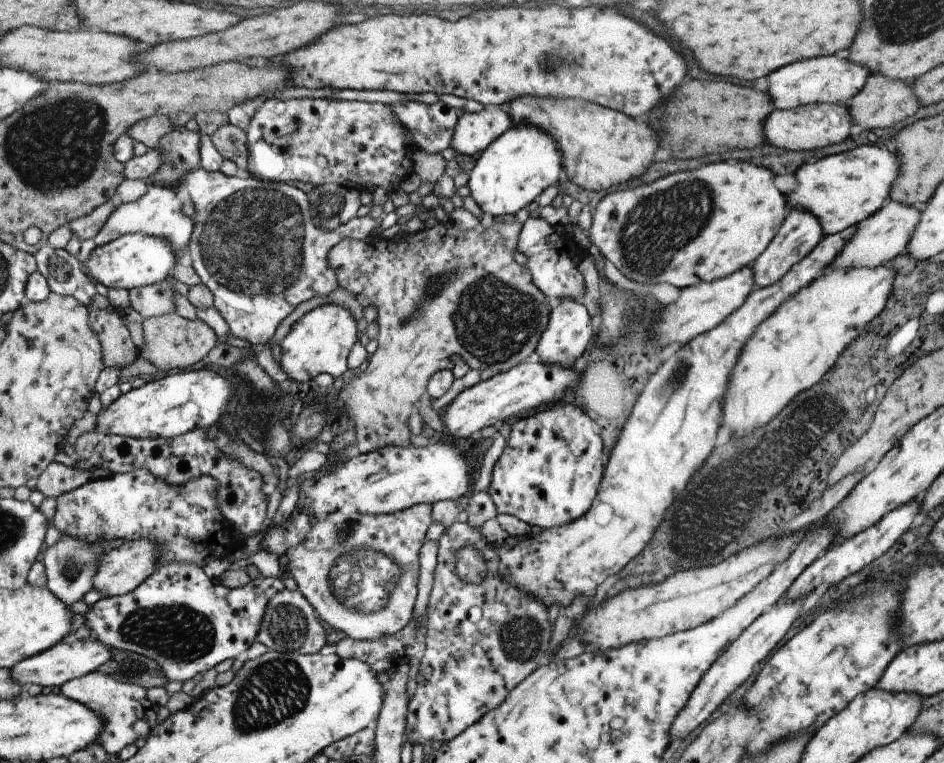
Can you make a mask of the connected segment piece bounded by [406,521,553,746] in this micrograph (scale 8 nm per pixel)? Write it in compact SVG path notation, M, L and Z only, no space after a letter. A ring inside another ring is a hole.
M456 521L450 528L447 528L439 541L439 553L437 556L437 565L434 573L434 584L429 596L427 606L427 635L426 646L424 647L423 657L420 659L419 670L417 674L417 689L415 695L409 700L407 712L407 735L412 745L415 743L425 744L427 740L440 740L446 742L452 740L456 735L464 732L471 724L480 720L488 711L494 710L500 706L501 702L507 697L507 694L516 688L529 674L538 668L539 659L549 650L550 639L553 627L548 621L548 608L542 601L535 599L532 595L518 590L516 587L509 585L499 577L497 571L499 565L499 556L494 549L491 549L485 537L480 534L480 530L472 528L467 522L459 523ZM463 547L475 547L483 556L486 565L486 574L479 583L467 583L457 575L457 554Z

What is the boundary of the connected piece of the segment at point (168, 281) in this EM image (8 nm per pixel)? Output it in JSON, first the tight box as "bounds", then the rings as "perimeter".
{"bounds":[129,274,176,319],"perimeter":[[[173,274],[168,275],[164,280],[129,290],[131,307],[137,310],[144,319],[157,317],[166,313],[176,313],[176,278]]]}

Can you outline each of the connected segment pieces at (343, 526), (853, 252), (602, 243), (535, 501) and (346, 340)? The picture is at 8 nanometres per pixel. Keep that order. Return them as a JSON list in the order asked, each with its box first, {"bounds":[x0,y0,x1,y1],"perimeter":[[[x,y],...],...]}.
[{"bounds":[284,503,433,640],"perimeter":[[[422,503],[411,506],[403,511],[393,512],[389,515],[361,515],[341,514],[340,512],[331,514],[328,518],[318,521],[312,528],[307,537],[294,548],[288,549],[284,556],[284,566],[290,572],[292,578],[296,580],[298,590],[304,595],[304,598],[313,606],[319,618],[324,620],[324,625],[328,630],[336,628],[344,634],[351,636],[356,640],[376,640],[383,636],[394,634],[401,631],[413,618],[415,602],[417,597],[417,584],[419,581],[419,552],[421,546],[426,542],[426,531],[432,523],[431,512],[433,505]]]},{"bounds":[827,198,920,272],"perimeter":[[[888,198],[874,214],[857,224],[855,233],[840,249],[827,272],[834,269],[874,268],[907,252],[907,244],[920,220],[920,212]]]},{"bounds":[588,162,788,289],"perimeter":[[[716,162],[716,164],[706,164],[706,166],[698,168],[698,170],[678,172],[678,174],[660,178],[660,180],[656,180],[652,184],[642,184],[642,186],[628,187],[624,190],[611,190],[597,202],[594,211],[592,211],[592,221],[588,234],[589,240],[591,244],[598,246],[605,258],[610,260],[624,276],[636,280],[636,282],[647,282],[650,285],[668,283],[679,289],[684,289],[699,282],[712,282],[724,278],[742,267],[750,266],[764,252],[764,249],[767,248],[772,238],[776,236],[786,218],[788,212],[786,196],[780,193],[774,185],[774,180],[772,180],[774,176],[772,174],[771,169],[756,168],[756,166],[748,164],[748,162]]]},{"bounds":[485,402,605,530],"perimeter":[[[562,402],[520,417],[512,423],[507,445],[494,465],[492,481],[485,490],[492,497],[497,514],[512,514],[531,527],[540,526],[544,530],[568,524],[584,516],[596,498],[605,469],[600,432],[601,428],[598,428],[596,421],[581,408]]]},{"bounds":[279,305,358,382],"perimeter":[[[320,305],[295,322],[290,332],[281,340],[279,367],[288,375],[288,382],[308,382],[326,372],[334,379],[340,378],[350,366],[348,360],[358,340],[356,320],[351,313],[336,305]]]}]

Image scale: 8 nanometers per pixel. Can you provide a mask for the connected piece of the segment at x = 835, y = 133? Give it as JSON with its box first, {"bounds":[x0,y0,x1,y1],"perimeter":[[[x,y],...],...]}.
{"bounds":[763,103,855,151],"perimeter":[[[815,103],[798,105],[793,109],[774,109],[767,117],[763,126],[765,140],[776,148],[784,151],[814,150],[828,144],[838,144],[852,136],[855,132],[848,109],[845,104]]]}

